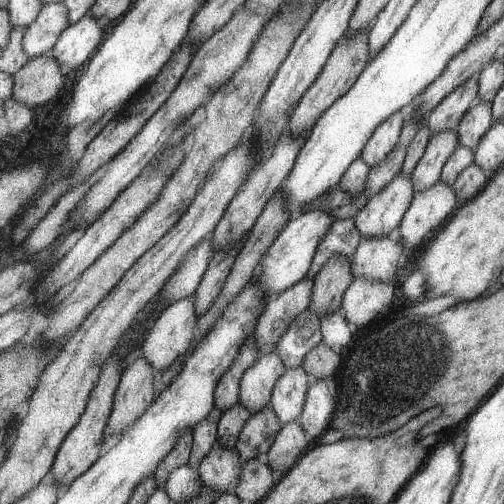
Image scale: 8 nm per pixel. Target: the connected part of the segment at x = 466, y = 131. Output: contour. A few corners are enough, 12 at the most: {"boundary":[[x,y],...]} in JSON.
{"boundary":[[480,100],[457,128],[461,146],[477,150],[494,125],[492,102]]}

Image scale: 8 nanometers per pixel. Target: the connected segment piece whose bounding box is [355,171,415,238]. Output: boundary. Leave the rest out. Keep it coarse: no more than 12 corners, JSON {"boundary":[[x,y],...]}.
{"boundary":[[401,171],[357,213],[362,238],[396,235],[414,194]]}

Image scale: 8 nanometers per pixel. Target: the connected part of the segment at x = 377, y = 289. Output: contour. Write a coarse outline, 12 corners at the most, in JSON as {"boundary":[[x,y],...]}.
{"boundary":[[357,276],[340,311],[355,328],[389,312],[393,282]]}

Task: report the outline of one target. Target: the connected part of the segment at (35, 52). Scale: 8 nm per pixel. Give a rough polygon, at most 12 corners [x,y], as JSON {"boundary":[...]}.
{"boundary":[[64,1],[45,5],[26,27],[31,59],[50,54],[71,25]]}

